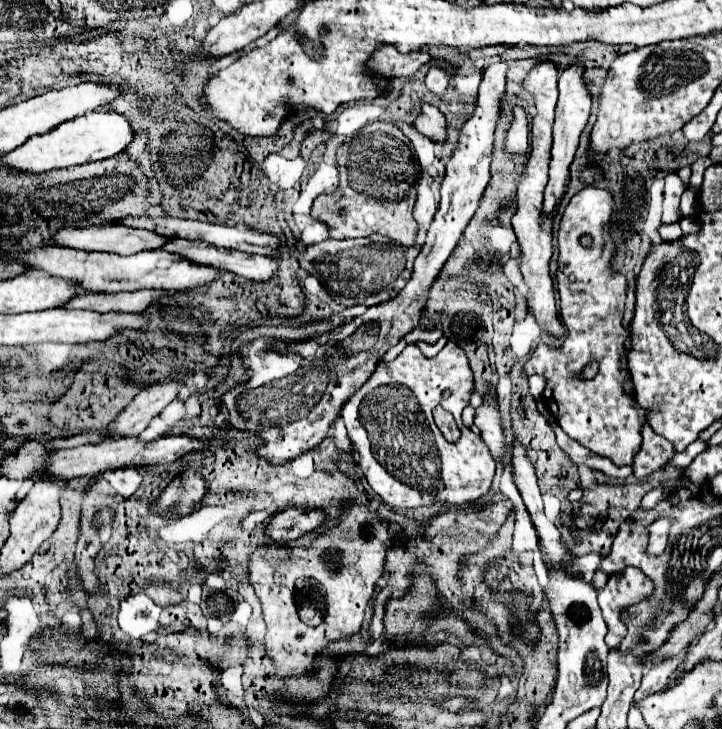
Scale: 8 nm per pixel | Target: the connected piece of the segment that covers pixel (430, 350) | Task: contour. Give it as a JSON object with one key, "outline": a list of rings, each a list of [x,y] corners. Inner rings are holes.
{"outline":[[[441,337],[435,344],[429,345],[426,342],[418,341],[415,344],[420,348],[423,354],[428,357],[434,357],[437,353],[446,345],[448,339],[446,337]]]}

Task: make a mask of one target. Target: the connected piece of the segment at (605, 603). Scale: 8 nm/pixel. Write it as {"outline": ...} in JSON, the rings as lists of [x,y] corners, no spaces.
{"outline":[[[626,568],[622,576],[612,576],[606,582],[604,590],[598,592],[598,604],[608,624],[606,644],[610,646],[610,650],[614,650],[626,634],[626,626],[620,620],[624,608],[648,598],[652,588],[652,580],[648,580],[642,570]]]}

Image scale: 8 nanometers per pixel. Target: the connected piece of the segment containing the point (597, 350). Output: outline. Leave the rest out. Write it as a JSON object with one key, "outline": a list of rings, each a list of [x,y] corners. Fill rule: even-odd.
{"outline":[[[584,188],[566,206],[558,230],[560,258],[556,274],[566,336],[556,338],[552,344],[540,344],[524,364],[524,370],[528,376],[542,374],[548,380],[542,400],[572,440],[598,456],[610,458],[616,466],[628,466],[640,450],[640,426],[646,420],[646,410],[634,406],[634,400],[622,388],[626,378],[626,370],[620,368],[626,340],[622,326],[626,276],[610,270],[614,256],[614,240],[610,236],[612,208],[612,194],[598,188]],[[582,236],[590,236],[592,244],[582,246]],[[590,360],[600,362],[600,372],[592,380],[580,380],[578,374]]]}

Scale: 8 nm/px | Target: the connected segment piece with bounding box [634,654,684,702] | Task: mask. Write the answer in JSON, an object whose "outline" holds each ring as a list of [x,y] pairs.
{"outline":[[[684,654],[682,656],[670,656],[670,660],[662,660],[662,664],[654,664],[654,668],[648,668],[648,672],[642,678],[640,688],[636,690],[634,700],[640,702],[642,698],[646,698],[650,694],[660,692],[662,686],[666,684],[666,680],[668,680],[668,676],[680,666],[682,660],[684,660]]]}

